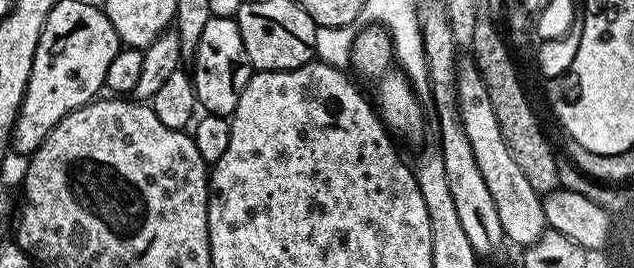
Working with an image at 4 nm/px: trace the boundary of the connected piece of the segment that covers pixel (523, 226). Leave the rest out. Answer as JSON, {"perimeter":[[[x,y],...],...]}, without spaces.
{"perimeter":[[[470,58],[456,61],[456,108],[460,112],[462,130],[470,142],[470,150],[474,152],[474,162],[482,172],[486,190],[490,190],[490,198],[494,198],[494,207],[498,210],[505,237],[519,246],[533,244],[546,230],[541,193],[526,182],[526,174],[522,174],[518,162],[514,162],[514,154],[510,154],[510,146],[506,146],[506,138],[502,138],[498,118],[494,118],[494,106],[490,106],[486,82],[482,82],[476,63]]]}

